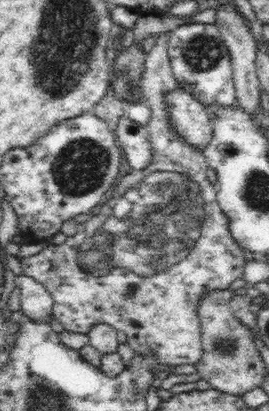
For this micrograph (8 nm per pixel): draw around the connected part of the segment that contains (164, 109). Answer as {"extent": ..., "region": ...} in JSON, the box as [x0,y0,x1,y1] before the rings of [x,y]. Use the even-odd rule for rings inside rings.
{"extent":[19,32,246,367],"region":[[[165,32],[159,33],[155,36],[153,47],[144,57],[144,68],[137,83],[140,93],[142,94],[142,101],[144,101],[152,111],[151,121],[149,121],[149,125],[146,127],[149,132],[153,152],[153,160],[151,161],[151,164],[147,168],[143,168],[139,171],[133,170],[131,173],[123,176],[121,180],[115,183],[113,186],[114,191],[112,196],[105,200],[105,205],[103,205],[103,203],[99,205],[99,207],[101,207],[101,213],[99,213],[99,215],[95,215],[95,217],[91,217],[91,221],[81,223],[81,233],[79,233],[79,237],[71,237],[69,241],[66,241],[63,244],[48,244],[48,246],[43,248],[39,253],[20,258],[19,260],[22,272],[25,275],[31,276],[45,284],[47,290],[51,293],[54,299],[54,304],[52,305],[52,316],[55,317],[61,325],[63,325],[65,330],[85,334],[92,325],[106,323],[117,329],[117,331],[123,331],[123,333],[126,333],[127,343],[129,343],[136,353],[151,351],[153,355],[158,357],[161,365],[168,367],[179,365],[195,366],[203,355],[201,339],[202,329],[200,324],[201,318],[199,315],[201,299],[204,299],[205,295],[209,295],[213,290],[229,289],[229,285],[231,285],[233,281],[243,278],[246,260],[244,258],[242,248],[231,235],[227,216],[219,207],[216,184],[209,183],[207,179],[209,163],[207,162],[204,148],[193,146],[193,144],[187,142],[183,136],[179,135],[177,128],[175,128],[175,126],[173,126],[173,122],[171,122],[169,104],[165,101],[167,101],[167,93],[171,93],[171,91],[178,89],[178,84],[172,73],[170,59],[167,53],[167,35],[168,33]],[[73,245],[83,246],[79,250],[75,250],[72,248]],[[129,286],[135,286],[135,293],[133,293],[131,297],[126,295],[126,289]]]}

